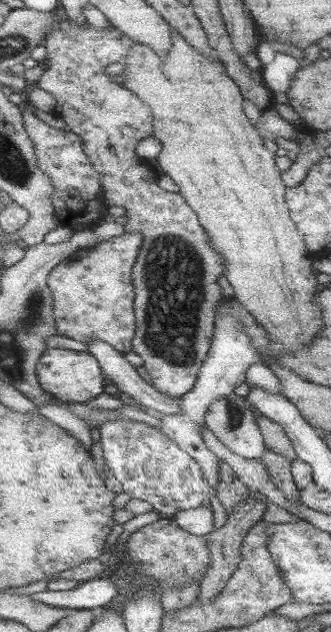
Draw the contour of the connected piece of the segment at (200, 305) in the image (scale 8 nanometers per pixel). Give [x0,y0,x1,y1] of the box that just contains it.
[36,17,225,398]

